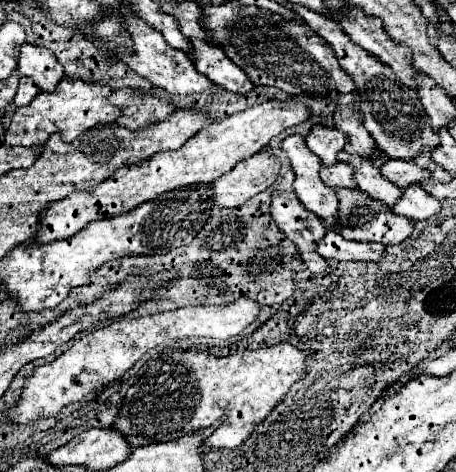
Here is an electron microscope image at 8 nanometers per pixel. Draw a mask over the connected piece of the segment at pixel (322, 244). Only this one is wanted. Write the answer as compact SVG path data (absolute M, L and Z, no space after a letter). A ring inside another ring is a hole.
M328 231L318 241L318 255L324 255L324 259L334 261L380 261L384 247L382 243L358 243L358 241L346 241L336 231Z

